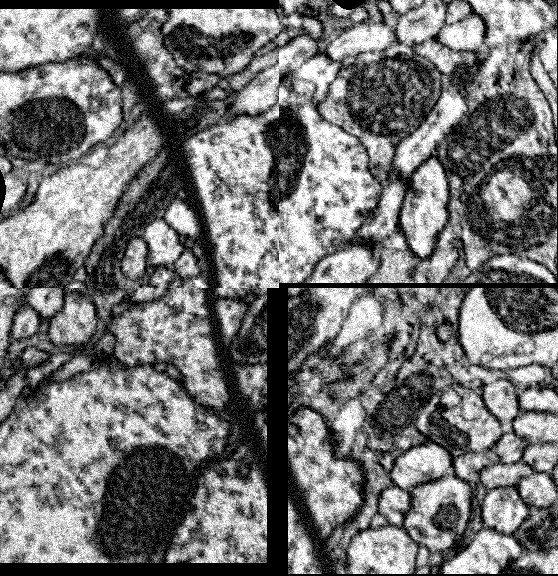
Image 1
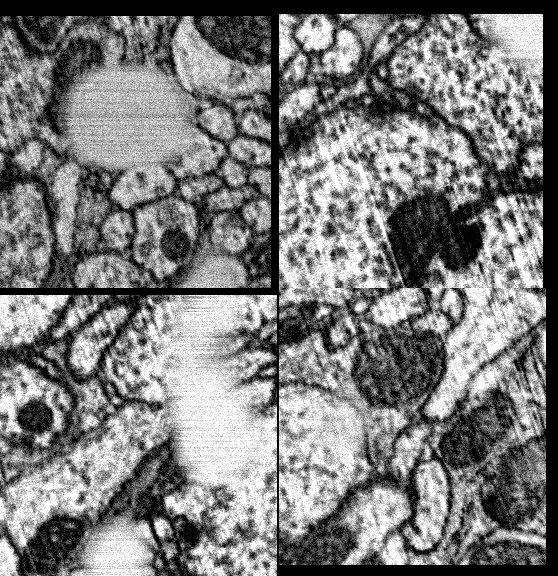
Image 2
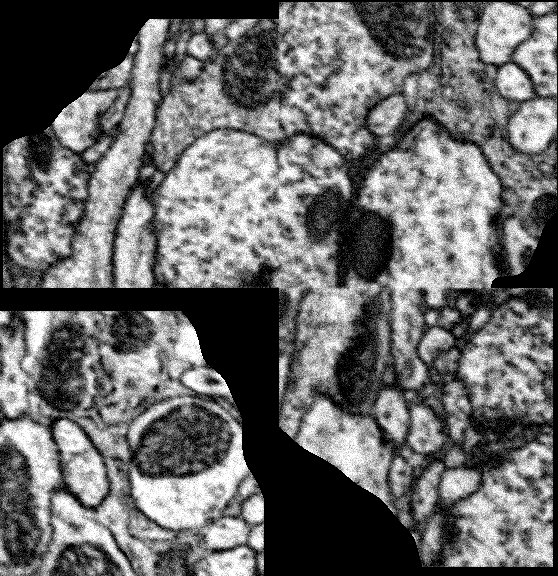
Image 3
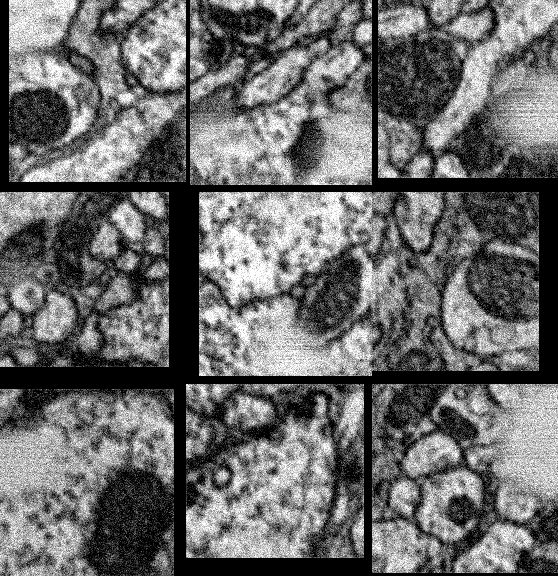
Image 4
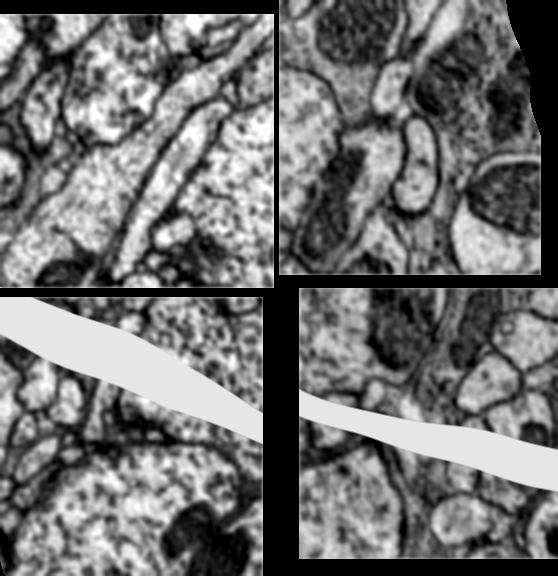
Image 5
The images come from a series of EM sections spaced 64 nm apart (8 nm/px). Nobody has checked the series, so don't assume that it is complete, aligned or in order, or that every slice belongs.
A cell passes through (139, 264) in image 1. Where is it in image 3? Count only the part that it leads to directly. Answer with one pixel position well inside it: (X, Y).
(437, 341)

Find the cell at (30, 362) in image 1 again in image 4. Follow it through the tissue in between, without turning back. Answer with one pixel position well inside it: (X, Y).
(27, 359)

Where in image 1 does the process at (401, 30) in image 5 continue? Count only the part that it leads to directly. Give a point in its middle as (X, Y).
(382, 100)

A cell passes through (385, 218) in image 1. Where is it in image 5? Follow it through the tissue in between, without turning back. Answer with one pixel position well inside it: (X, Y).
(388, 91)

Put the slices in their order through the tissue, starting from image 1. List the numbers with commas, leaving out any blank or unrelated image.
1, 4, 2, 5, 3

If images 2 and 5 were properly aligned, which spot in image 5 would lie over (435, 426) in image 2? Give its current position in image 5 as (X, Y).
(407, 74)

